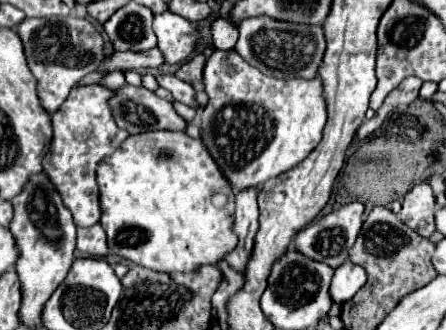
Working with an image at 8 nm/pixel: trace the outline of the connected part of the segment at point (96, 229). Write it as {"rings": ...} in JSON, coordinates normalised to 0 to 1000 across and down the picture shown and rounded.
{"rings":[[[211,682],[211,688],[197,688],[197,694],[175,694],[170,755],[184,773],[197,773],[197,779],[238,779],[242,742],[238,742],[233,694],[224,682]]]}

